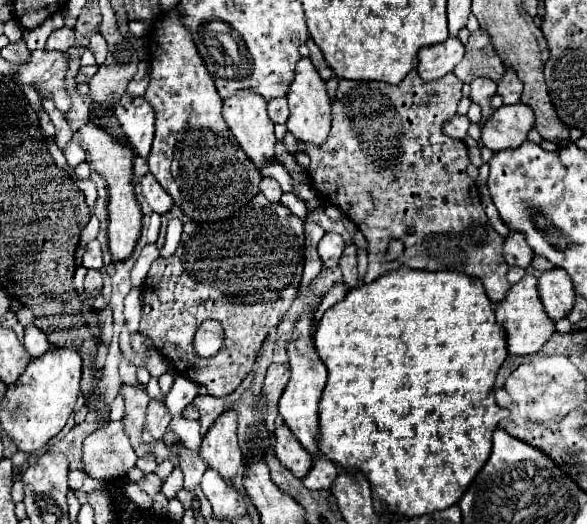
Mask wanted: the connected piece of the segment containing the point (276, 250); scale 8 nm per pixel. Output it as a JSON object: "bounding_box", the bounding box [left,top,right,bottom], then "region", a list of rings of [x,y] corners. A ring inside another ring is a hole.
{"bounding_box":[139,194,305,396],"region":[[[263,194],[253,196],[245,206],[241,206],[229,218],[219,222],[197,224],[185,218],[179,206],[173,206],[163,216],[161,238],[157,240],[159,248],[163,246],[167,218],[177,218],[177,216],[183,220],[183,234],[177,252],[169,258],[155,260],[145,282],[141,284],[143,316],[139,324],[139,334],[151,338],[159,354],[171,362],[171,370],[175,370],[181,376],[187,376],[199,386],[205,386],[211,396],[227,396],[235,392],[235,388],[253,370],[257,352],[267,332],[281,322],[283,314],[289,310],[291,302],[297,296],[297,288],[303,274],[303,260],[305,260],[303,220],[297,218],[283,204],[267,202]],[[207,318],[215,318],[221,322],[225,330],[225,340],[215,356],[201,358],[195,354],[193,338],[201,322]]]}

